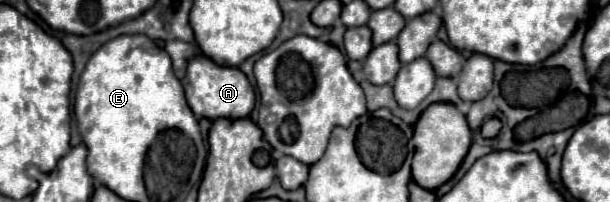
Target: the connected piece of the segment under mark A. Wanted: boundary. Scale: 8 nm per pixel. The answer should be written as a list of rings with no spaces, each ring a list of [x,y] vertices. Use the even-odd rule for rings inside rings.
[[[196,55],[188,63],[186,77],[182,79],[184,91],[186,91],[186,101],[190,103],[190,109],[194,111],[196,117],[206,117],[206,119],[242,119],[248,117],[254,109],[256,103],[256,93],[246,75],[240,69],[234,67],[218,67],[214,61],[206,59],[204,55]]]

